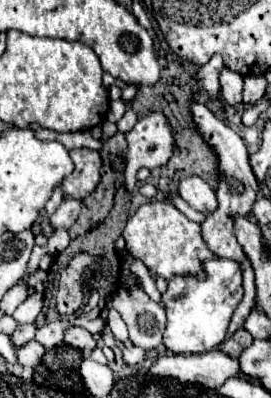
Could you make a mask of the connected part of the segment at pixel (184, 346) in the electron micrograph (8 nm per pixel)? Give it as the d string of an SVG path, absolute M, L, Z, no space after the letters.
M210 259L204 261L204 271L208 273L208 279L204 281L192 275L174 277L168 281L168 289L162 295L168 315L162 343L172 353L204 353L218 347L224 341L234 309L242 301L244 289L240 263L234 263L232 259Z

